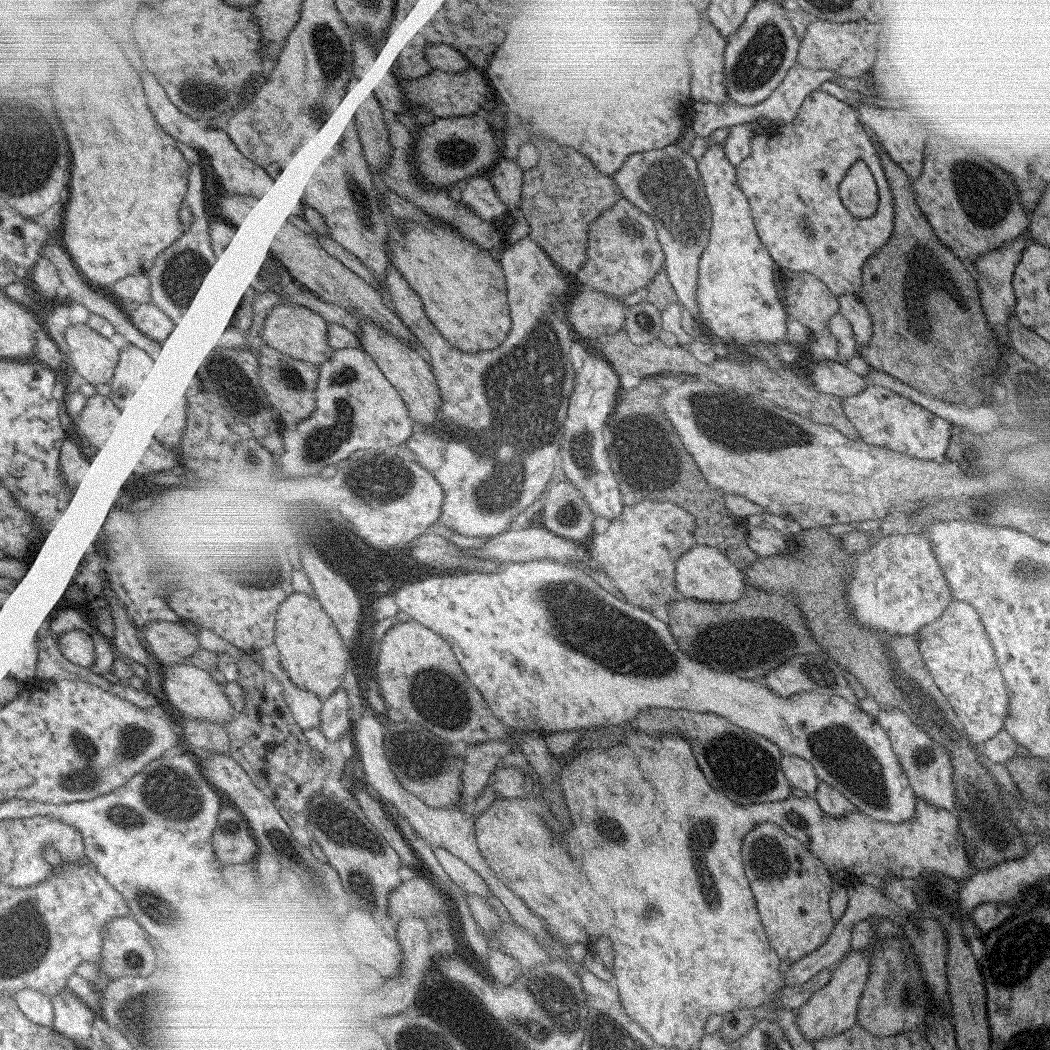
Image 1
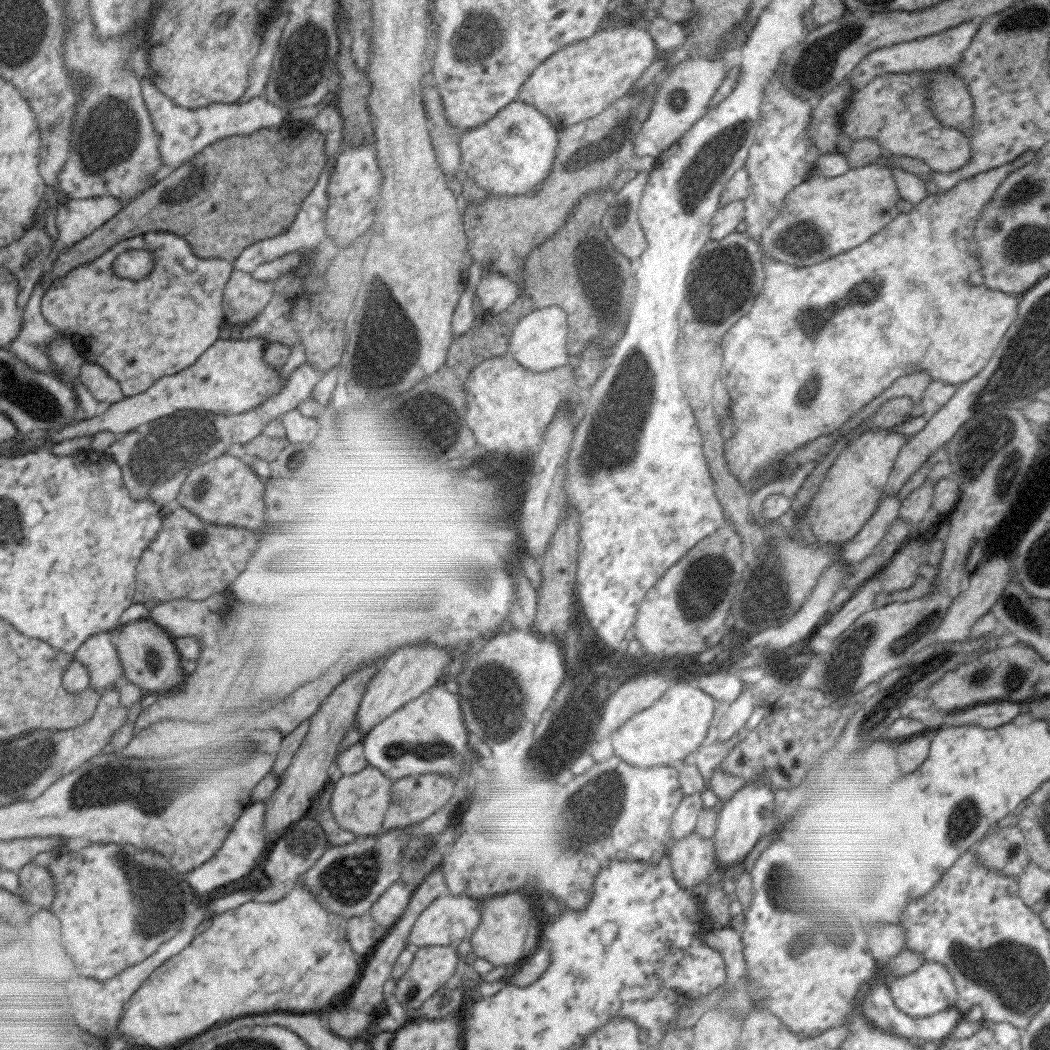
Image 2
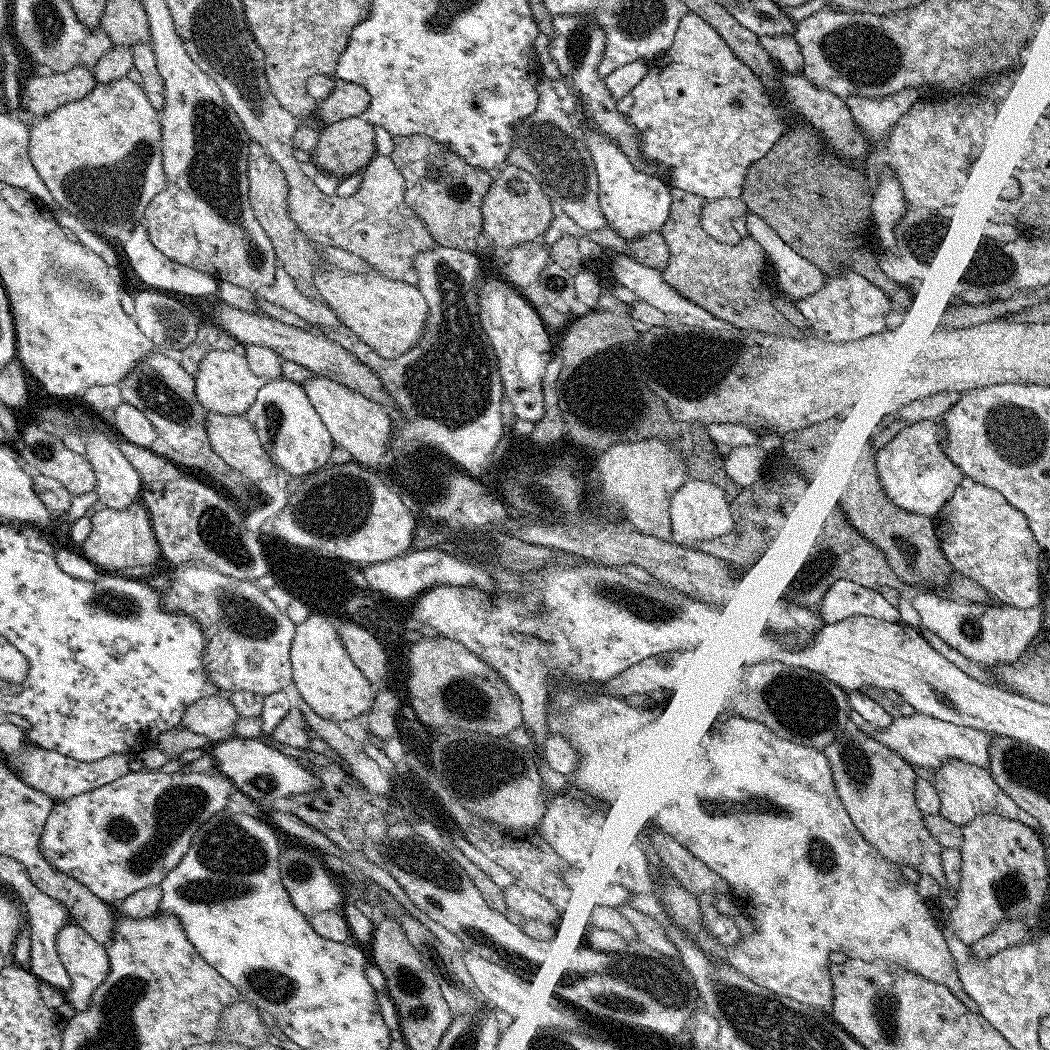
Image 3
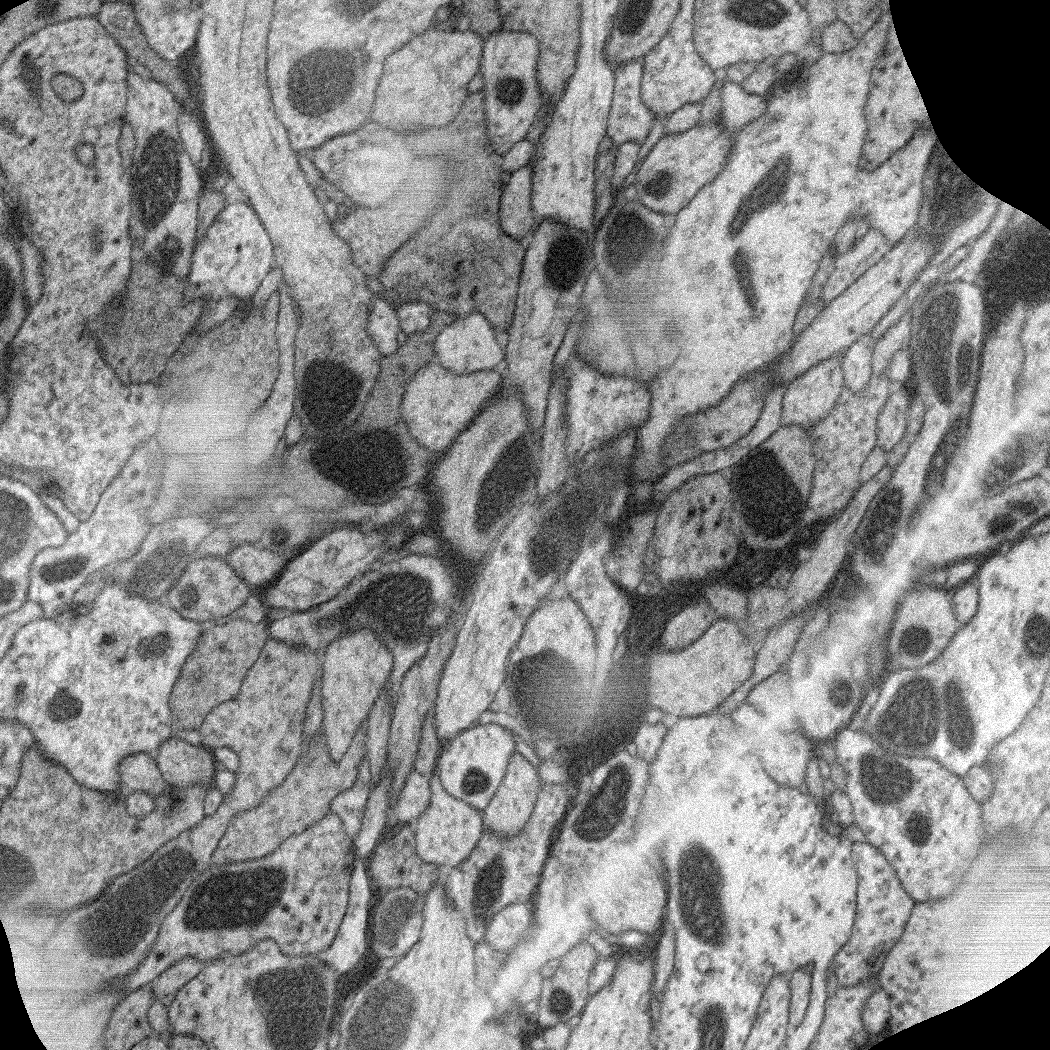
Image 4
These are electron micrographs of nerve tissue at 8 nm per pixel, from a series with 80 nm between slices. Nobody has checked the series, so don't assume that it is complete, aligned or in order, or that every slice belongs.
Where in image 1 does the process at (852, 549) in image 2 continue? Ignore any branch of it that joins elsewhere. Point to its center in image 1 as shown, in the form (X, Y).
(467, 881)

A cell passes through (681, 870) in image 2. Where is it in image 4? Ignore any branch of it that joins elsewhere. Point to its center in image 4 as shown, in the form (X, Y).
(783, 756)

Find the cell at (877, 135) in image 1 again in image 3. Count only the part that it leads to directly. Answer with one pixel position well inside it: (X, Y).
(783, 51)

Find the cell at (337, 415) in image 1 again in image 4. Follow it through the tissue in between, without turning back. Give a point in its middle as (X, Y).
(472, 767)

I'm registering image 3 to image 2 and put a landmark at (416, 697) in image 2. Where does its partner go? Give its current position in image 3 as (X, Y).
(323, 423)

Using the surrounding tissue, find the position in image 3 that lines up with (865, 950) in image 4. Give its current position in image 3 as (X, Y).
(21, 750)

